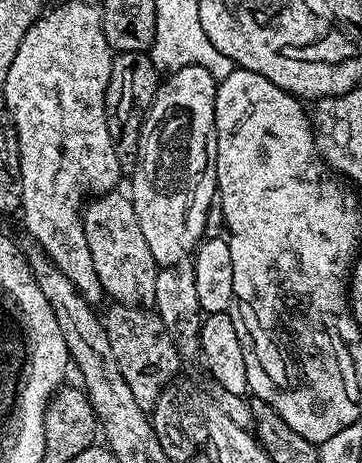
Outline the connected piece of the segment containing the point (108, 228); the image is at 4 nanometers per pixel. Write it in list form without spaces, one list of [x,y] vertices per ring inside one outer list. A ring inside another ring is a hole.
[[[120,191],[96,195],[83,206],[82,216],[86,243],[90,247],[90,259],[94,259],[94,271],[98,271],[100,286],[105,294],[118,305],[138,305],[148,307],[155,299],[155,279],[158,266],[154,255],[150,255],[150,247],[142,235],[142,227],[138,227],[138,215],[134,215],[134,207],[127,196]]]

